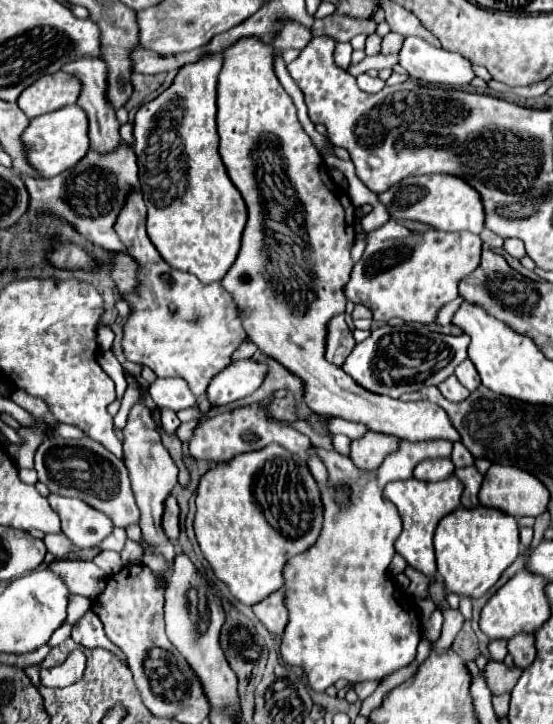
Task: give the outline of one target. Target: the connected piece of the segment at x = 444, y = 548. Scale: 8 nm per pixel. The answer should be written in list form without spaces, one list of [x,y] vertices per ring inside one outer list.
[[[487,506],[457,508],[437,524],[435,556],[437,574],[443,578],[449,592],[467,598],[481,598],[519,556],[517,520]]]

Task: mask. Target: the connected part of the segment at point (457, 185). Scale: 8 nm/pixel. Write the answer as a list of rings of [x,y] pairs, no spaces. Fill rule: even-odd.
[[[427,174],[411,176],[401,180],[397,186],[379,194],[379,200],[389,206],[389,214],[399,220],[419,220],[443,232],[461,232],[469,230],[481,234],[485,230],[485,210],[481,204],[479,192],[469,186],[469,182],[451,174]]]

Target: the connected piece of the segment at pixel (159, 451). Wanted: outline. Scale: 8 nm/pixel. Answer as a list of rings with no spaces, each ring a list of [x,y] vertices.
[[[139,400],[129,414],[127,426],[123,430],[125,440],[123,440],[123,454],[125,454],[125,466],[131,474],[131,484],[133,484],[133,492],[137,498],[137,506],[141,510],[141,520],[139,526],[143,530],[143,540],[149,546],[151,552],[159,552],[159,556],[165,556],[165,562],[169,564],[167,572],[171,572],[171,564],[173,564],[173,556],[175,546],[169,542],[169,538],[165,536],[163,528],[161,528],[161,516],[165,510],[165,500],[171,494],[171,490],[177,484],[177,466],[171,460],[167,448],[161,444],[161,436],[157,432],[157,424],[151,418],[149,408],[143,404],[143,400]]]

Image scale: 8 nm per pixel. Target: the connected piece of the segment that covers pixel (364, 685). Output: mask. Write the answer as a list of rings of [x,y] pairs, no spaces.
[[[357,682],[353,684],[353,690],[357,692],[359,700],[365,700],[369,694],[373,694],[375,688],[377,688],[377,682]]]

